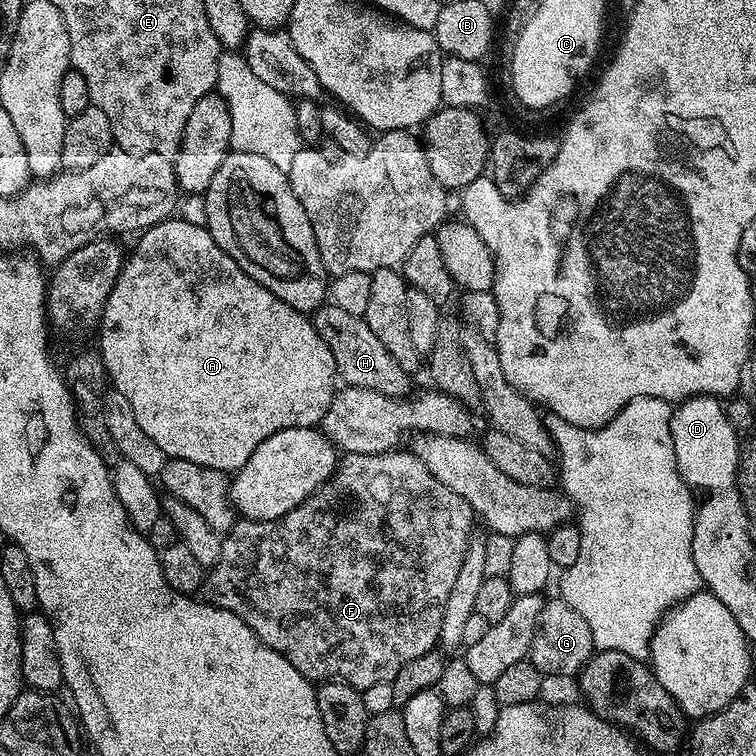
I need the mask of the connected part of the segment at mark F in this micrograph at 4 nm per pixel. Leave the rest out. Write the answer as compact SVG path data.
M393 450L382 454L347 453L337 463L336 473L321 486L313 496L306 498L294 510L277 520L241 519L221 539L218 562L207 569L202 585L202 596L205 601L222 610L230 610L266 646L273 648L294 670L298 670L305 678L313 682L340 680L351 688L367 690L379 684L391 685L392 679L406 666L406 662L414 662L422 654L433 651L440 643L440 627L442 614L446 606L446 598L450 598L450 590L454 590L454 582L458 578L458 570L462 570L462 562L466 558L468 539L474 534L472 520L474 513L466 498L458 498L450 486L442 486L430 470L411 451Z

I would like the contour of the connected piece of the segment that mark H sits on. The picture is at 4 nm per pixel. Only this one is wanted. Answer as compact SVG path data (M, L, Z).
M325 302L311 313L310 319L314 330L318 330L326 346L330 346L330 354L334 354L337 377L347 387L365 388L383 396L401 398L407 397L413 391L413 377L406 370L402 370L402 366L394 362L394 358L390 358L390 350L386 350L386 346L378 342L378 334L370 330L362 316L346 314L346 310L342 310L338 305Z

